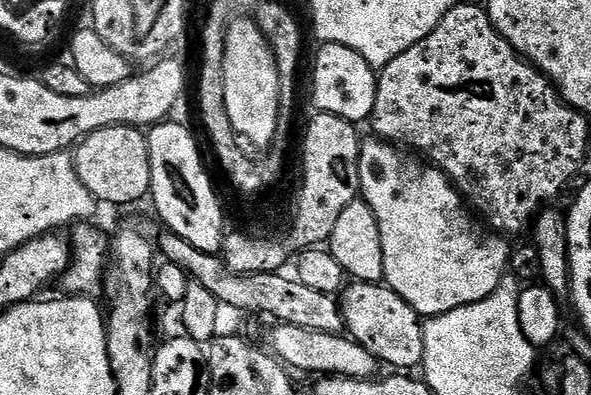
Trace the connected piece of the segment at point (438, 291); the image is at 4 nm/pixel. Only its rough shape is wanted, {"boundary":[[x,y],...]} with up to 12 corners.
{"boundary":[[378,138],[359,190],[383,278],[423,318],[499,288],[510,243]]}

